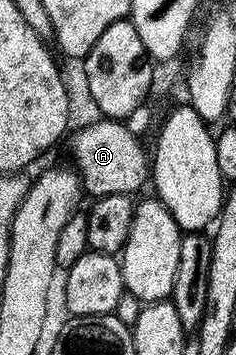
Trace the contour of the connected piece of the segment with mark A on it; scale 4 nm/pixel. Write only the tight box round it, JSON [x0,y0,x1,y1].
[71,117,153,197]

